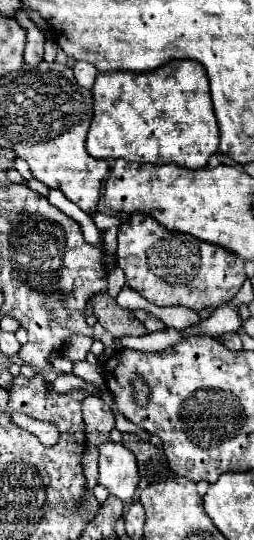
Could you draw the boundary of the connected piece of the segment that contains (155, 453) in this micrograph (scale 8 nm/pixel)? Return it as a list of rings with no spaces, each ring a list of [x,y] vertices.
[[[124,433],[122,445],[136,455],[142,479],[146,479],[148,483],[158,483],[158,481],[166,481],[170,477],[168,459],[160,447],[152,445],[150,441],[138,439],[136,433]]]

